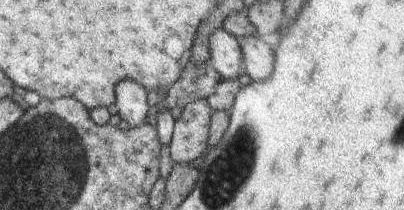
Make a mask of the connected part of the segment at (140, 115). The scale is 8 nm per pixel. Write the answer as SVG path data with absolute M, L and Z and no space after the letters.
M120 81L115 87L115 104L122 121L131 128L140 126L146 121L150 106L148 105L148 89L135 81Z

